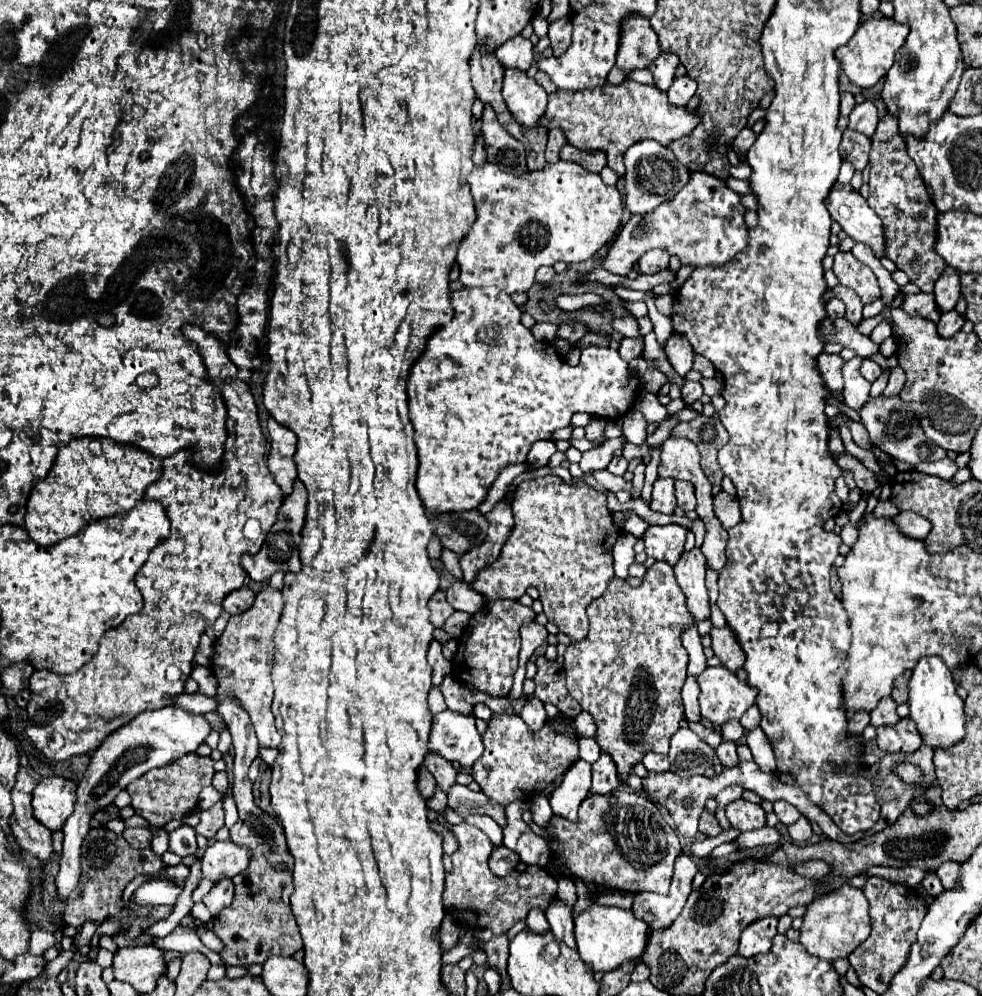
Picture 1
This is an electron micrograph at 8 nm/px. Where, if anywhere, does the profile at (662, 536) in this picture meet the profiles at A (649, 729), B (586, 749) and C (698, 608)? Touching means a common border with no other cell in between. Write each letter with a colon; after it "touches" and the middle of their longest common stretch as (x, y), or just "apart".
A: touches (665, 560)
B: apart
C: touches (679, 557)

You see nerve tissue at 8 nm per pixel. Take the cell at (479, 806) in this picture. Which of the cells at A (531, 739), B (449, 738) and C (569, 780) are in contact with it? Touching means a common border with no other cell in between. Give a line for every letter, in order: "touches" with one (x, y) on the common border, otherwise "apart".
A: touches (491, 799)
B: apart
C: apart

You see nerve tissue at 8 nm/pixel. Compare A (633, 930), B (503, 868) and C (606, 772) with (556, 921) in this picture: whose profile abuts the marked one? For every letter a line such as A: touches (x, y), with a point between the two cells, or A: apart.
A: touches (573, 933)
B: apart
C: apart

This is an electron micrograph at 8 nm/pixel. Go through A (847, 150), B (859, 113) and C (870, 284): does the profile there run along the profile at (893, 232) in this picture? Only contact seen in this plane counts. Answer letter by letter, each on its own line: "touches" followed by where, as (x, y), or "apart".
A: touches (869, 151)
B: touches (876, 128)
C: apart

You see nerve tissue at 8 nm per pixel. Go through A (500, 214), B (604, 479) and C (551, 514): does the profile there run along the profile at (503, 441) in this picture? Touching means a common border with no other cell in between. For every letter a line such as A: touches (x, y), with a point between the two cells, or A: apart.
A: touches (490, 286)
B: apart
C: apart

